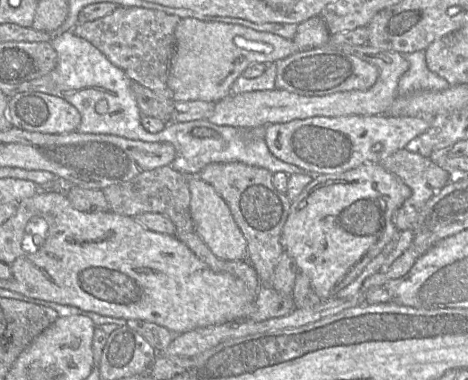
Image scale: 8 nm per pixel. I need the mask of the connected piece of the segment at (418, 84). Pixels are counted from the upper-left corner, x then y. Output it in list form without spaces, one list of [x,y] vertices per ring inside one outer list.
[[[425,51],[401,53],[408,61],[409,68],[398,82],[398,94],[407,95],[418,91],[442,91],[451,85],[442,77],[429,70]]]

